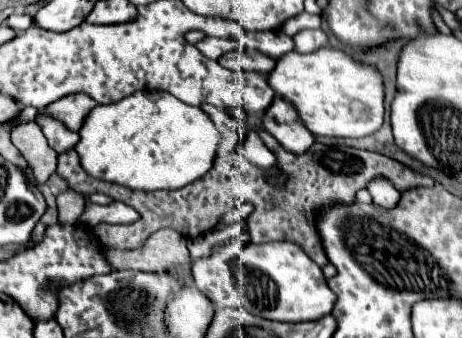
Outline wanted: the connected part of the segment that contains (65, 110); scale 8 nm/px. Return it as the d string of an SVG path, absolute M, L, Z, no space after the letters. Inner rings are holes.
M67 95L55 103L51 103L49 107L43 109L43 113L53 115L55 119L63 121L71 131L79 131L85 117L89 115L89 111L95 107L95 101L89 95Z

